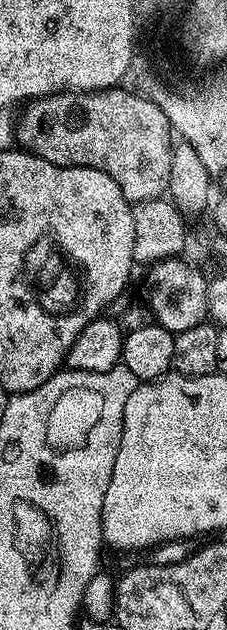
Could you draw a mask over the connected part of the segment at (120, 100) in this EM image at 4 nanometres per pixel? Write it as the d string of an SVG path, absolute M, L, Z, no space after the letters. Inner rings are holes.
M111 88L109 91L56 91L52 95L47 95L44 99L36 99L25 104L22 116L16 119L16 143L21 150L30 151L33 155L38 155L44 161L52 161L52 165L61 167L91 167L100 169L100 173L108 173L118 185L126 200L132 205L140 201L163 198L168 190L169 177L171 175L172 154L174 146L173 128L165 116L164 111L154 103L151 98L144 99L140 95L124 91L124 88Z

